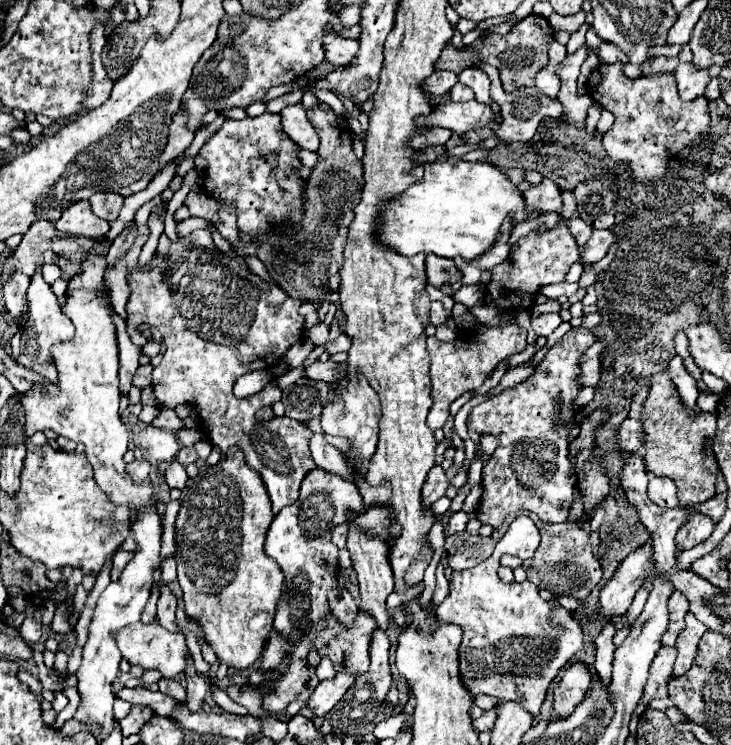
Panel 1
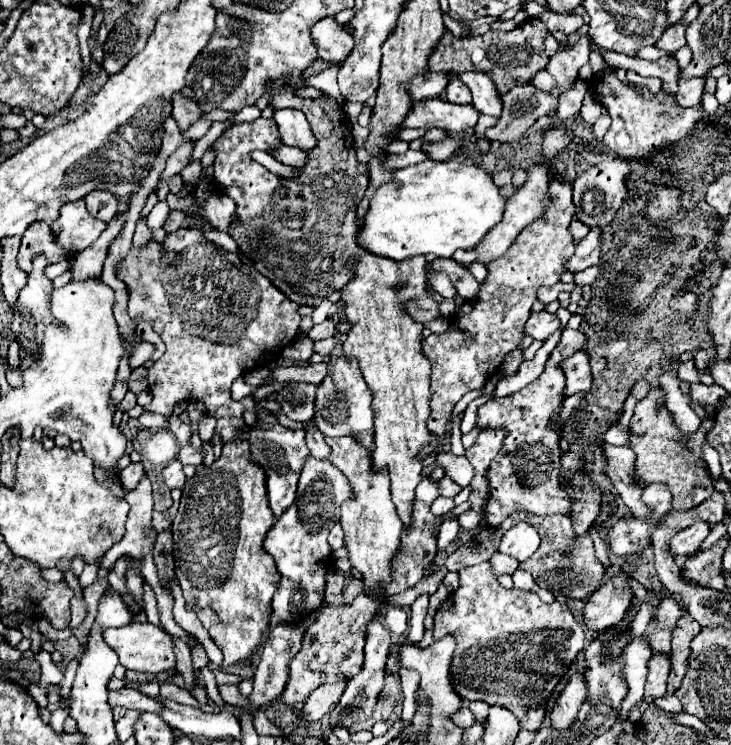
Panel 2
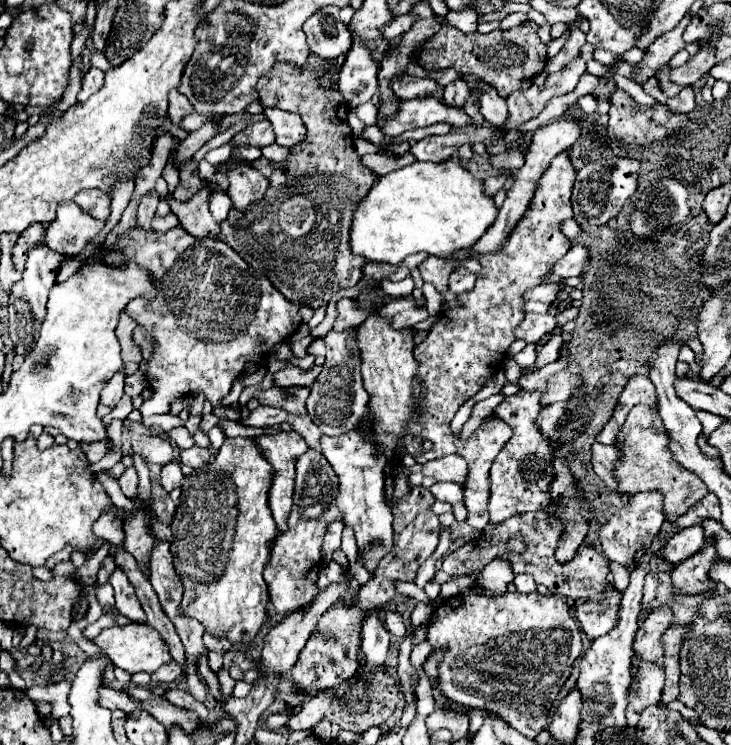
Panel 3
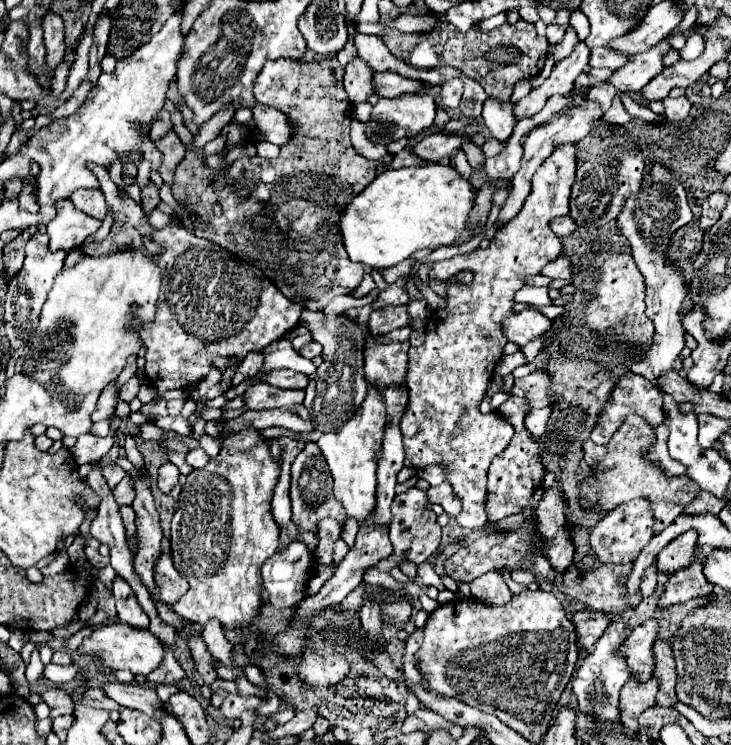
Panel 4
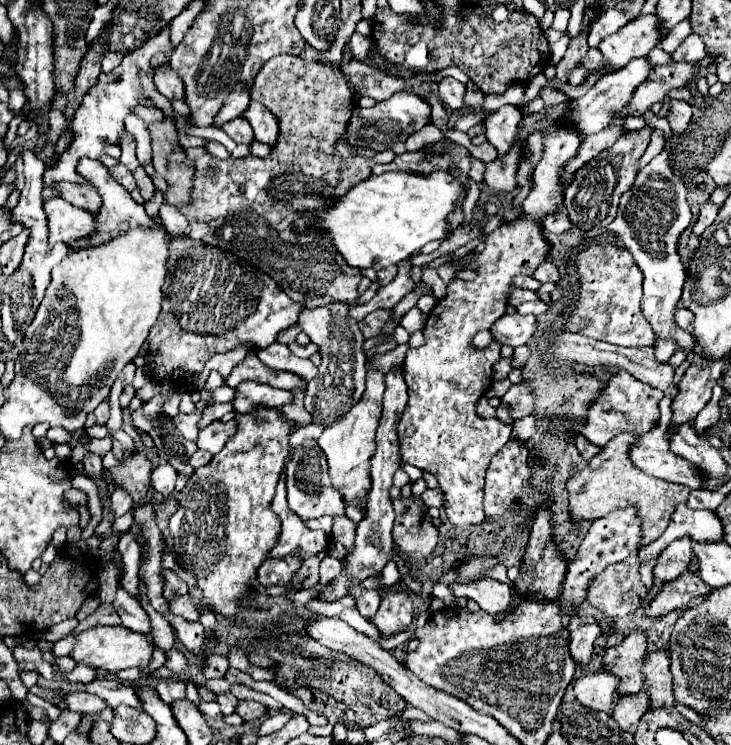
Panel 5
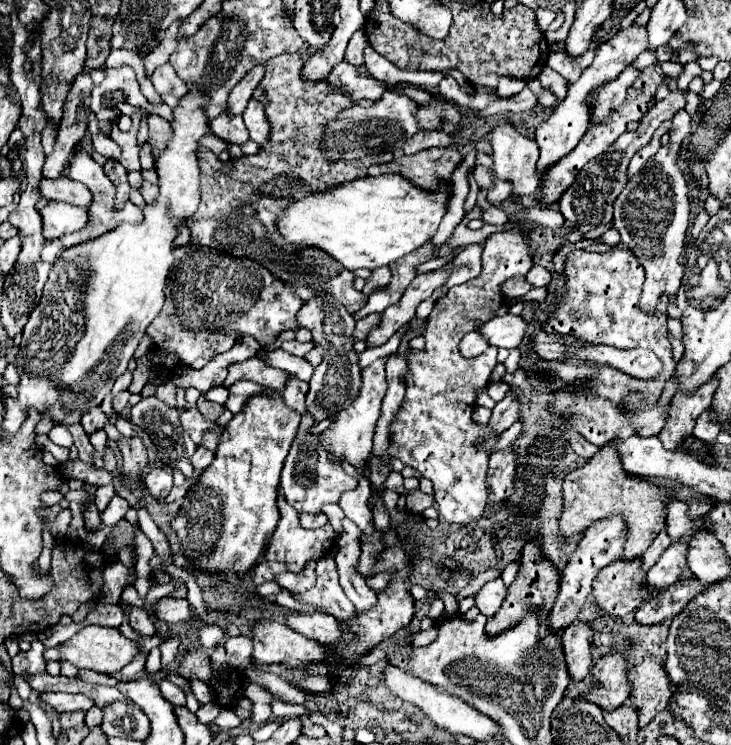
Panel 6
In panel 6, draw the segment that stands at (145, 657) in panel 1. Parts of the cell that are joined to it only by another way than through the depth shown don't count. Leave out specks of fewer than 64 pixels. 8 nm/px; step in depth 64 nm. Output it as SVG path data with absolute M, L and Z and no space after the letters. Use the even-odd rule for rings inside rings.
M84 626L76 632L70 640L60 644L60 662L72 662L80 670L92 670L102 674L116 674L120 672L138 652L136 642L124 638L118 628L104 628L104 626Z

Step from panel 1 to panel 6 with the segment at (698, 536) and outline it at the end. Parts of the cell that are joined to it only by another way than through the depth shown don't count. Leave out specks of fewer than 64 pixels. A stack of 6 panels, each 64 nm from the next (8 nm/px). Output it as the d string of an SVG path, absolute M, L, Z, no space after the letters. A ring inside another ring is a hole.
M674 542L660 558L658 562L648 570L646 576L646 584L650 588L662 590L668 588L672 584L676 584L682 576L682 572L686 570L686 560L684 560L684 552L686 552L686 542Z

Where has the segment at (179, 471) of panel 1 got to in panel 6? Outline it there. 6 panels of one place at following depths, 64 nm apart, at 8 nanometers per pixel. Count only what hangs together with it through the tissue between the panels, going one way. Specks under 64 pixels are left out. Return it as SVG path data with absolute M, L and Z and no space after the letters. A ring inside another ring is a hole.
M150 470L144 474L144 488L154 496L164 500L172 490L172 472L170 470Z

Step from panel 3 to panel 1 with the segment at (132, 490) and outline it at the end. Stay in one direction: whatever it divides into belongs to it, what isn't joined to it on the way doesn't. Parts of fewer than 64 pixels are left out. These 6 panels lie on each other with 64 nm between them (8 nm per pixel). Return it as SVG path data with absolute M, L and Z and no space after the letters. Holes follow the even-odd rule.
M134 460L132 464L128 464L128 466L126 466L126 472L128 472L128 476L130 476L132 480L142 482L142 480L146 480L146 478L148 478L150 464L148 464L146 460Z

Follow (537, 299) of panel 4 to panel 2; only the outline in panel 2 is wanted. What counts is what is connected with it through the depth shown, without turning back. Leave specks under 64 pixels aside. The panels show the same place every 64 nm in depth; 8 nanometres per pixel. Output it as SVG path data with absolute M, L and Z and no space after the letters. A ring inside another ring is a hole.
M558 282L552 286L541 287L536 296L538 296L540 302L548 304L548 302L556 300L560 292L572 292L572 288L574 288L574 284L562 284L562 282Z

